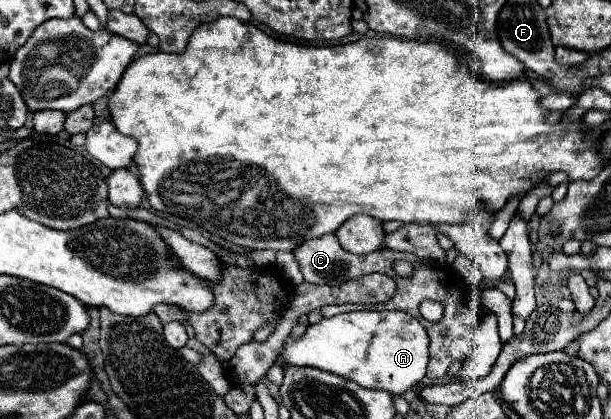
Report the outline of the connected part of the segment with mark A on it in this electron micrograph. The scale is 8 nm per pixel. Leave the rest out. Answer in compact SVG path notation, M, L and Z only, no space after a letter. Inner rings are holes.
M366 310L322 318L318 324L308 326L302 338L288 338L278 364L312 366L354 380L364 388L404 394L426 376L428 358L428 334L414 316L392 310Z

